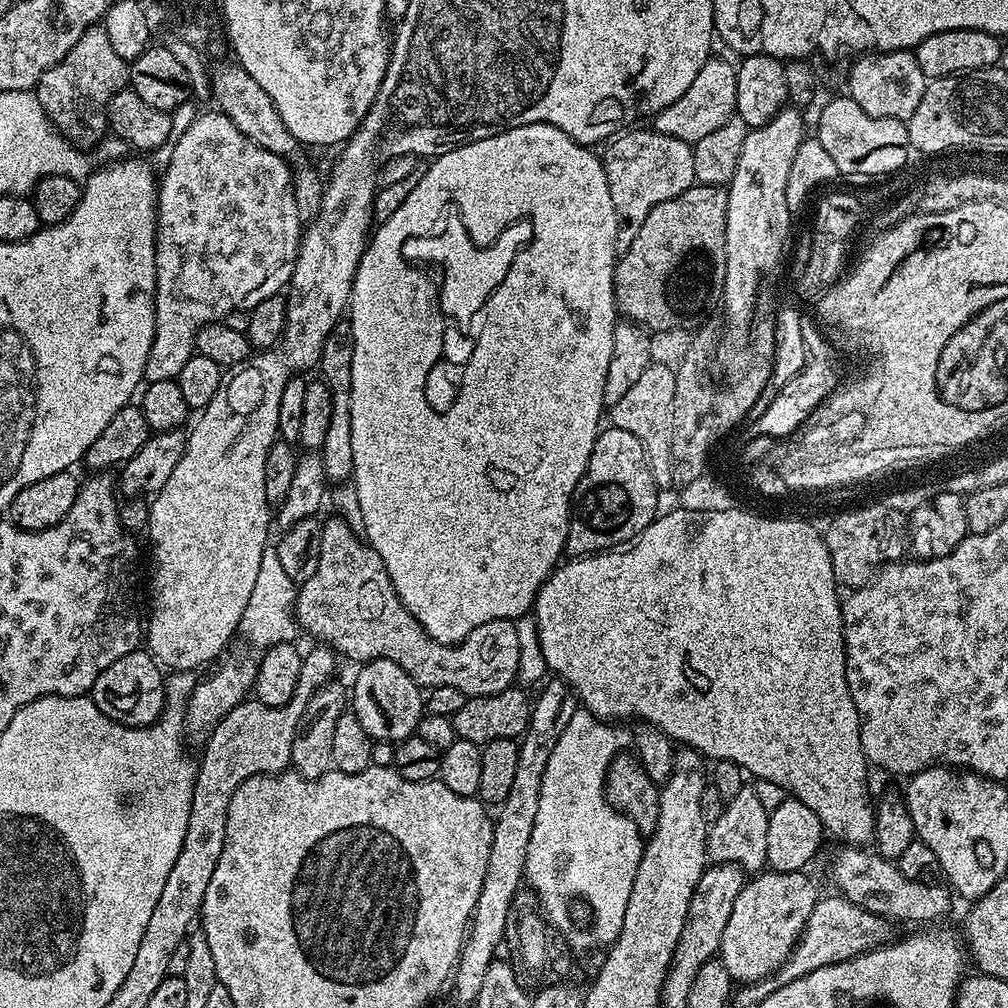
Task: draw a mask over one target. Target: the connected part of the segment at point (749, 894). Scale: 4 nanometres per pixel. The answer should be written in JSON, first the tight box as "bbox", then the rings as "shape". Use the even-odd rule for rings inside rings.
{"bbox":[718,870,818,985],"shape":[[[764,870],[742,886],[738,899],[734,901],[734,911],[726,921],[726,930],[722,930],[718,953],[722,966],[726,966],[730,978],[737,985],[764,980],[786,962],[818,899],[811,878],[804,875],[808,874]]]}

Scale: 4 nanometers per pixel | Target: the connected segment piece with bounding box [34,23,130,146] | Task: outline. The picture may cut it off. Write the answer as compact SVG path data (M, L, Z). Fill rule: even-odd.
M103 23L96 24L93 28L88 28L78 42L74 42L74 50L66 54L60 62L50 66L46 74L35 86L35 94L42 110L49 116L51 112L90 112L78 114L76 118L64 116L64 122L56 123L56 127L77 145L87 145L87 140L92 135L103 137L108 128L108 114L105 109L108 100L114 93L128 84L129 61L118 58L118 53L110 47L110 37L106 35Z

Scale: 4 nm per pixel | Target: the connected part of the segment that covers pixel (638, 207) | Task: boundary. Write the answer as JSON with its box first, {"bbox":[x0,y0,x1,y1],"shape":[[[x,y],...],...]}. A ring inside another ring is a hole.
{"bbox":[602,130,696,253],"shape":[[[636,130],[617,135],[607,145],[609,148],[602,152],[606,182],[610,186],[610,199],[614,202],[614,214],[620,223],[616,235],[617,253],[625,252],[630,242],[634,242],[634,234],[638,234],[642,222],[646,222],[646,214],[650,214],[650,210],[654,210],[658,202],[666,202],[696,184],[691,144],[655,130],[632,131]]]}

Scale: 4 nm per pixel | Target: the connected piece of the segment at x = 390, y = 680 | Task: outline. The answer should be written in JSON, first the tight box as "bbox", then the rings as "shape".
{"bbox":[350,660,426,742],"shape":[[[370,660],[361,663],[359,668],[352,688],[350,684],[350,711],[362,722],[362,730],[366,730],[374,742],[399,742],[413,735],[418,722],[426,715],[426,696],[420,685],[412,681],[398,662]]]}

